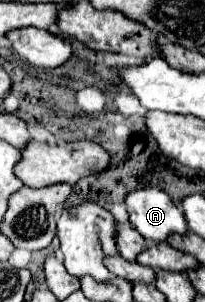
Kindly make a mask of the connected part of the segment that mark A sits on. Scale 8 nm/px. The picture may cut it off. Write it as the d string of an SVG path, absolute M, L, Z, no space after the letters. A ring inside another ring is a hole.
M137 188L125 196L131 224L147 242L163 242L169 234L185 234L183 210L159 188Z

